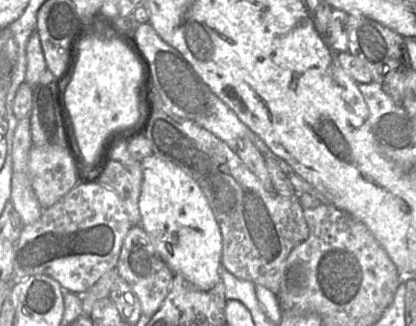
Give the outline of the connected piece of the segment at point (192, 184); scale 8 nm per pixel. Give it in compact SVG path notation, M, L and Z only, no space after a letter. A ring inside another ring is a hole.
M152 155L141 161L143 181L139 198L140 225L148 234L160 257L175 274L183 275L203 291L212 289L220 280L222 234L212 208L199 184L176 164Z

